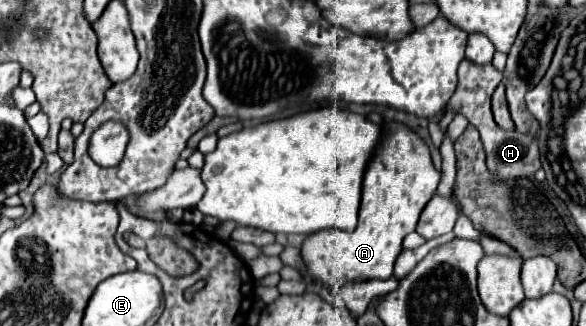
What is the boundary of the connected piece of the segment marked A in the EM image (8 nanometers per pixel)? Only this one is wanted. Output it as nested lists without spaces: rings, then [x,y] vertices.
[[[386,125],[382,145],[366,171],[358,227],[352,233],[318,231],[308,235],[300,249],[306,275],[330,293],[338,293],[348,283],[390,279],[394,275],[396,257],[402,251],[402,241],[416,229],[418,217],[428,199],[436,193],[438,183],[440,171],[432,165],[426,143],[404,125]]]

